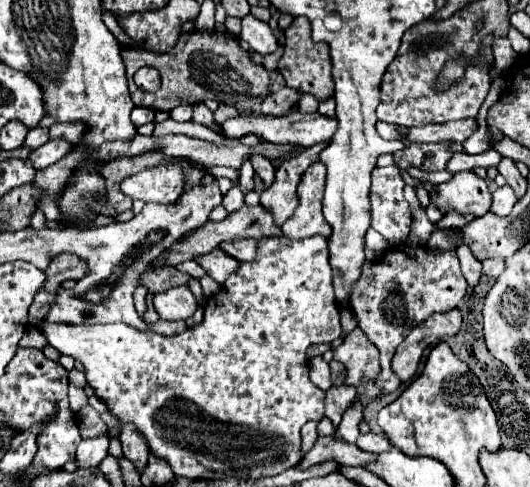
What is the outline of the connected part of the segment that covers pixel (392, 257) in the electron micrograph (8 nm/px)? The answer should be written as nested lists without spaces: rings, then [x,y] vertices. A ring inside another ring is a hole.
[[[402,244],[390,248],[380,260],[364,262],[362,274],[350,288],[350,306],[358,318],[358,326],[380,350],[380,372],[374,386],[382,394],[390,394],[400,386],[398,376],[390,368],[396,346],[410,334],[410,330],[424,322],[434,312],[456,308],[466,294],[466,280],[460,270],[456,252],[430,252],[426,246]]]

